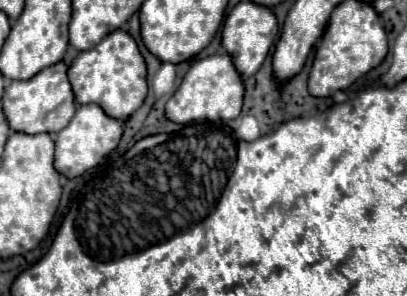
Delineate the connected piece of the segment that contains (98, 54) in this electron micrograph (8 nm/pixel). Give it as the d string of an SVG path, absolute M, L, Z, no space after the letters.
M123 29L109 33L93 49L81 51L69 67L69 81L73 85L75 101L79 105L97 103L105 109L107 115L111 115L115 119L123 119L123 121L131 113L135 113L147 97L147 65L145 65L145 59L139 53L135 39L129 35L129 31L123 31Z

